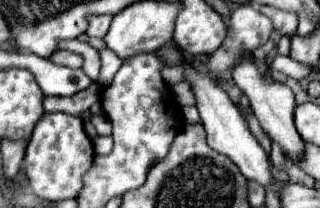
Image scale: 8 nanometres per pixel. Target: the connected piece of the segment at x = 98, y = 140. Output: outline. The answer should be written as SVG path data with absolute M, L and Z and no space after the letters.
M95 137L93 147L97 155L107 155L113 149L113 139L111 137Z

